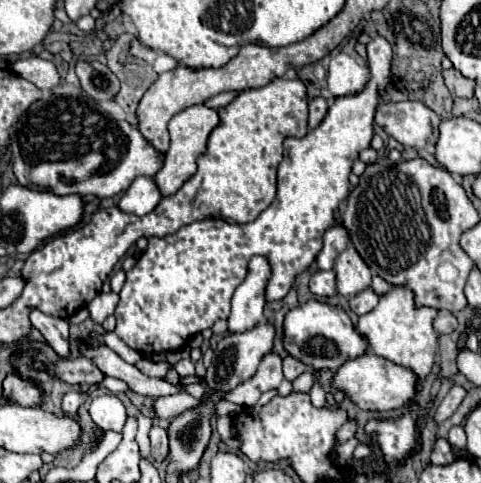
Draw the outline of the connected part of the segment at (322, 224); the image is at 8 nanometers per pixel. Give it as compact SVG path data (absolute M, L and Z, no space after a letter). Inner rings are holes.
M372 36L368 42L368 66L372 72L370 82L360 94L336 98L328 108L322 124L314 128L304 138L286 138L284 140L284 160L278 166L278 182L276 182L276 198L272 204L248 224L228 224L220 218L204 218L196 220L174 234L164 238L148 238L148 248L138 258L136 266L126 272L126 282L120 290L120 302L116 306L116 334L134 350L150 356L152 352L176 352L188 340L192 340L198 332L212 328L218 318L228 318L230 314L230 298L238 284L248 274L248 262L252 256L266 256L272 276L266 284L264 298L268 302L282 300L290 292L296 276L304 272L316 258L322 248L322 236L328 228L334 226L334 212L350 194L348 176L352 172L352 162L358 158L358 152L370 146L372 140L372 122L374 110L378 106L380 90L390 84L390 62L392 48L382 36Z

